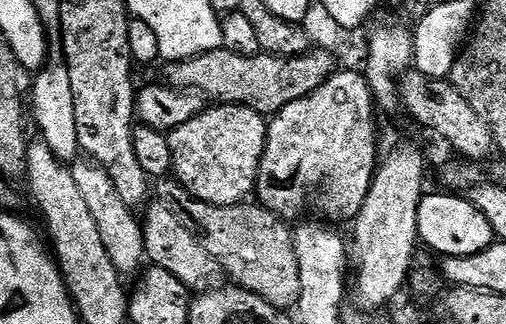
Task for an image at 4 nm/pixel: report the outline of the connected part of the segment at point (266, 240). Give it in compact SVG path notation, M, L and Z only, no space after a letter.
M172 177L159 180L155 184L154 195L163 207L170 209L170 213L178 217L178 221L182 221L182 229L190 232L198 245L202 245L202 249L210 253L221 272L232 278L229 280L233 284L262 297L271 307L295 308L302 289L296 240L293 228L279 215L252 201L225 207L210 205L206 201L195 199Z

